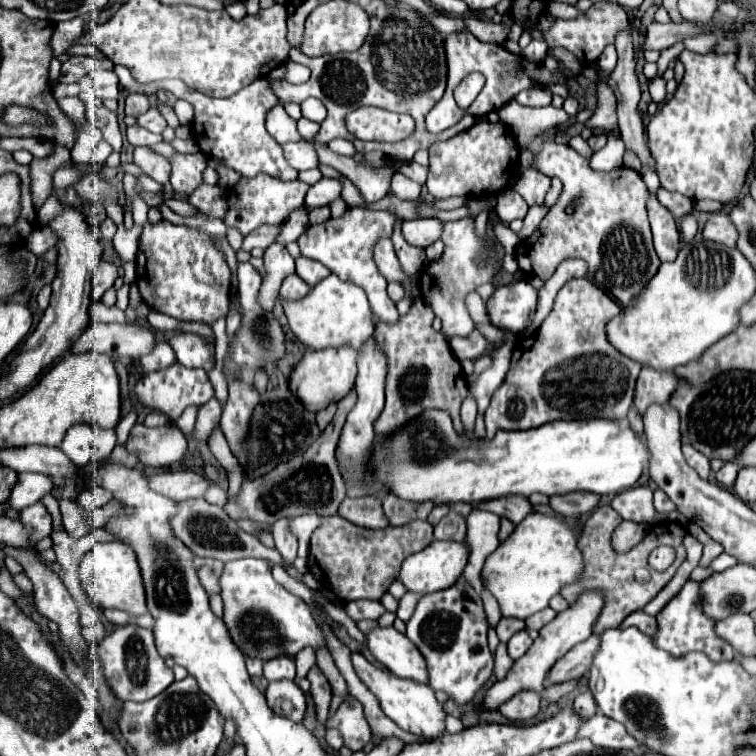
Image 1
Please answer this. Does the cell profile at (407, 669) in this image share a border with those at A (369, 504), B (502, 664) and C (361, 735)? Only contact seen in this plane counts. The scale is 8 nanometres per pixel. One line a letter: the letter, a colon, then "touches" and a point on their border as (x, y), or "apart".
A: apart
B: apart
C: apart

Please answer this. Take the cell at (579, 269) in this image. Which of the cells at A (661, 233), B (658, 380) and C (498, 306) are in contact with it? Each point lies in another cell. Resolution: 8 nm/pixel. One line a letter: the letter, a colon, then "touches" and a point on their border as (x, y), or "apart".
A: apart
B: apart
C: touches (534, 315)

